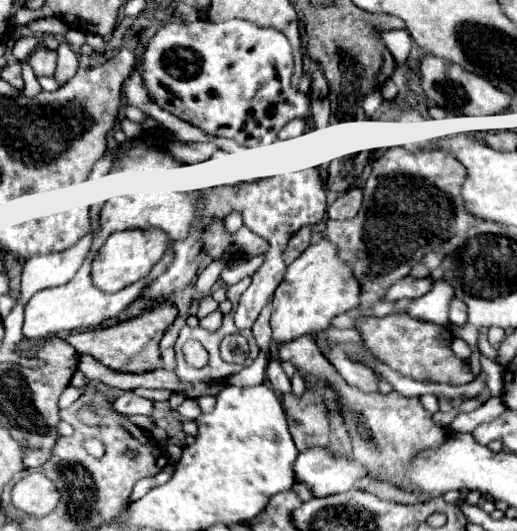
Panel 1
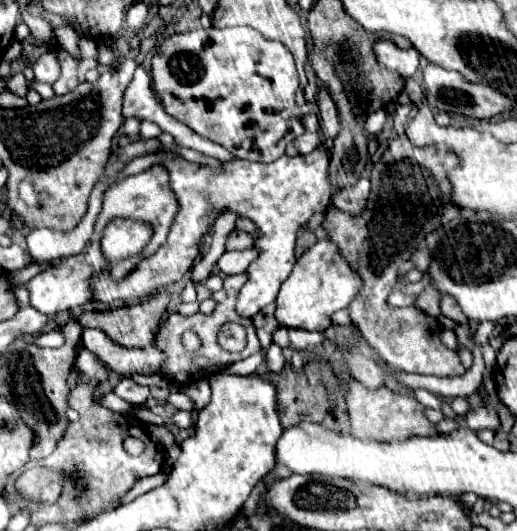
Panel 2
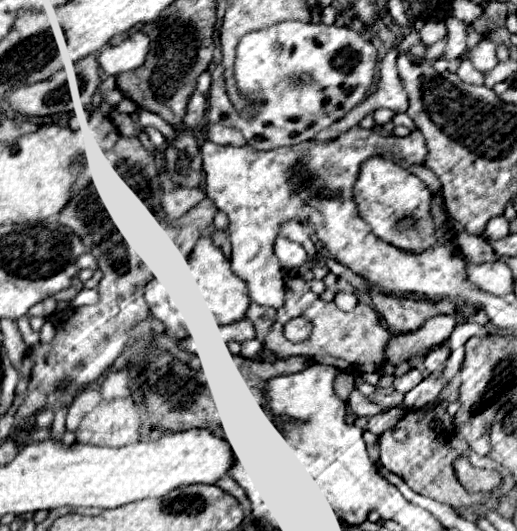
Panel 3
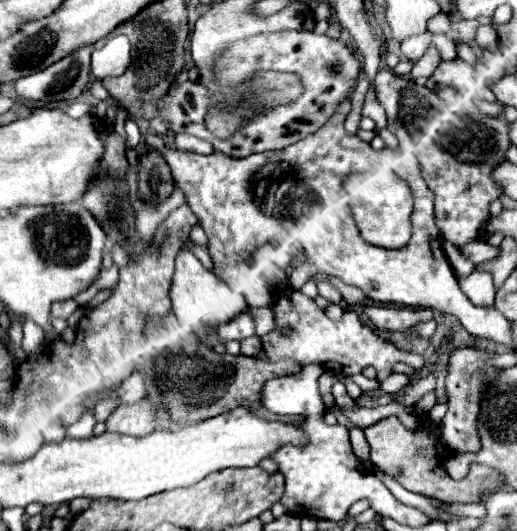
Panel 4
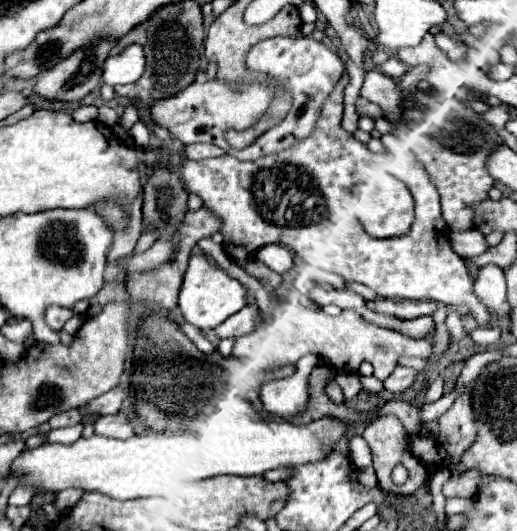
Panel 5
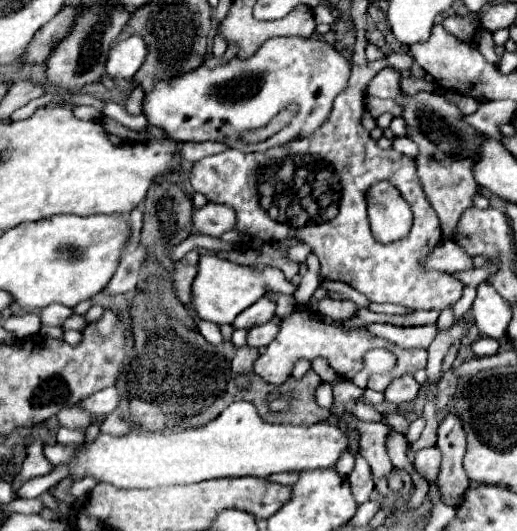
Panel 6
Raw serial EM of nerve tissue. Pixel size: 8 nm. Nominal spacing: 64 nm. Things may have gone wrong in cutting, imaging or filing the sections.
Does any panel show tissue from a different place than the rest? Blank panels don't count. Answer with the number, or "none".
none

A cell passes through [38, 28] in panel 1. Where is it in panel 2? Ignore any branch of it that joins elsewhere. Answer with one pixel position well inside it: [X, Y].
[67, 37]

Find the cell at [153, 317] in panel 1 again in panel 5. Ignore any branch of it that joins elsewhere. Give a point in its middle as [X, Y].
[404, 310]

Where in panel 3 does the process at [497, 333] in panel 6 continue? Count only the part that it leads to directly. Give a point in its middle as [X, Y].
[496, 278]

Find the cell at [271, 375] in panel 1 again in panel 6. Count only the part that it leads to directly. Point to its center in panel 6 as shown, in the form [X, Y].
[259, 337]

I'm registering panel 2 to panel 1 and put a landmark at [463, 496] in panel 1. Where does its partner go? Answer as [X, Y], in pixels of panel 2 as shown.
[470, 498]

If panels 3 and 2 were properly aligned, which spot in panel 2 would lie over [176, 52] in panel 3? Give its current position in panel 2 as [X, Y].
[345, 56]

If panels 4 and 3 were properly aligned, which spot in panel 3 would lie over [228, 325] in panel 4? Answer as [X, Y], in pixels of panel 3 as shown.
[231, 323]

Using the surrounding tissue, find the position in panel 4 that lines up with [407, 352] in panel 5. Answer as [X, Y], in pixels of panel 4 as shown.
[405, 358]

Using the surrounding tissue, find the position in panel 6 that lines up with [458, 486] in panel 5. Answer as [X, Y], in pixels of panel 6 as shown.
[453, 495]

